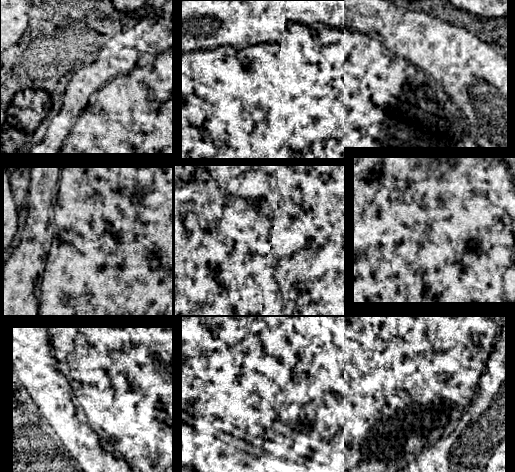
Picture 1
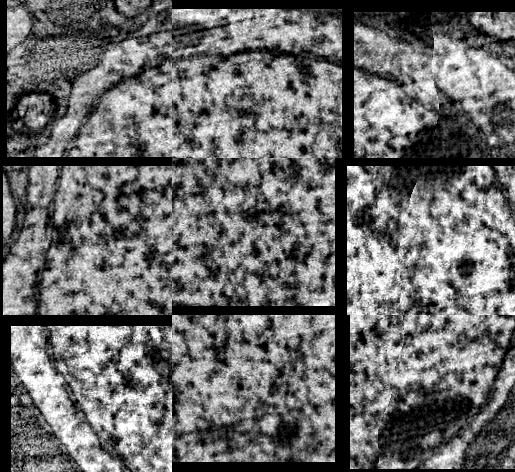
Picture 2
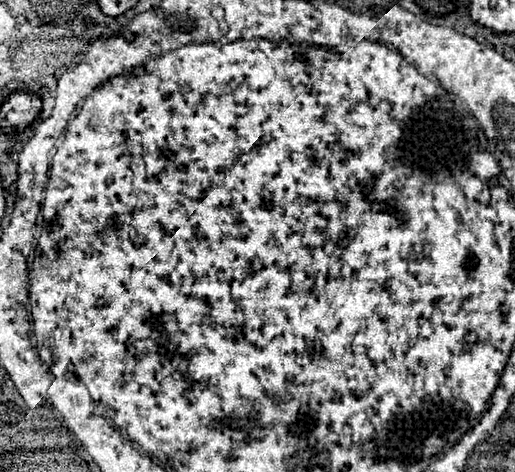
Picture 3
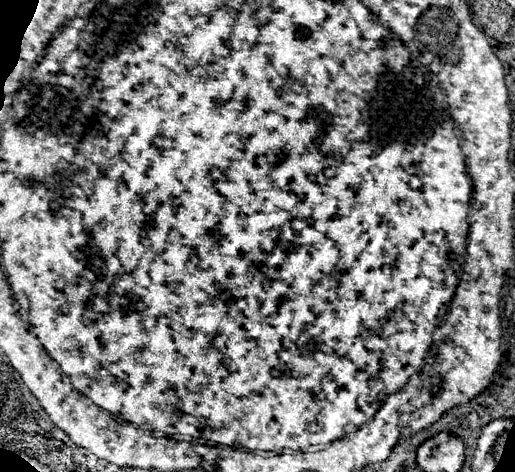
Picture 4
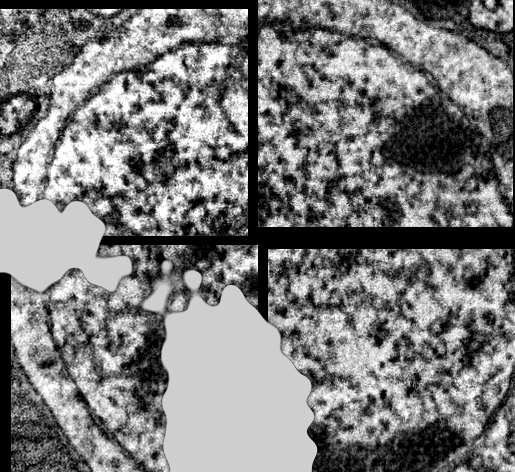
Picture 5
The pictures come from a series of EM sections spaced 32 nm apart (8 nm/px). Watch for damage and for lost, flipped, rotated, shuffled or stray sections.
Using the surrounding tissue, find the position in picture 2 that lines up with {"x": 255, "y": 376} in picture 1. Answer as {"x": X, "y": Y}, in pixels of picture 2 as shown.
{"x": 236, "y": 363}

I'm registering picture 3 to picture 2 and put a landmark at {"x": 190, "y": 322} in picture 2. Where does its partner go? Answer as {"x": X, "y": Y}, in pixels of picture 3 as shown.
{"x": 208, "y": 312}

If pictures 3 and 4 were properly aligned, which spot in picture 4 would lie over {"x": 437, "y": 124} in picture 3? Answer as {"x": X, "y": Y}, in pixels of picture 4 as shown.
{"x": 416, "y": 115}

